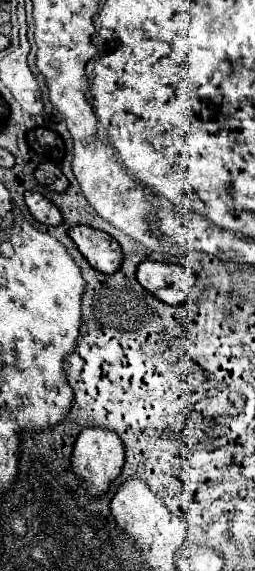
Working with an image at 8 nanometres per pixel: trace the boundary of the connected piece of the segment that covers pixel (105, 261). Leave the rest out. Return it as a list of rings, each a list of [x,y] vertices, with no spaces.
[[[76,225],[68,231],[68,235],[96,271],[114,273],[116,269],[120,269],[120,245],[108,233],[88,225]]]

